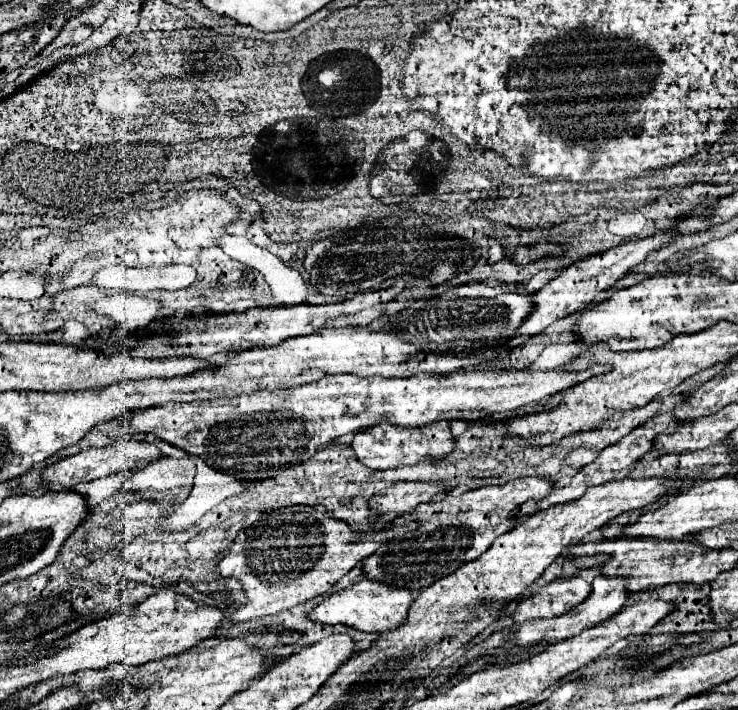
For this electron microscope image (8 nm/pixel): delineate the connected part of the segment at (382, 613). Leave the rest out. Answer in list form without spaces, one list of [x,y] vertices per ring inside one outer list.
[[[363,578],[357,584],[353,584],[351,588],[345,588],[341,592],[331,594],[325,602],[321,602],[317,608],[313,608],[307,616],[313,622],[347,624],[347,626],[353,626],[353,628],[363,630],[363,632],[383,634],[389,630],[397,630],[399,626],[405,624],[407,610],[415,598],[417,598],[417,592],[411,588],[397,588],[397,586],[383,584],[379,580]]]

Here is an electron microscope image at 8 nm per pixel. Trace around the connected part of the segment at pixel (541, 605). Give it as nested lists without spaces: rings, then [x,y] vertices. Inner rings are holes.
[[[583,578],[543,584],[541,588],[535,588],[531,596],[523,598],[517,604],[513,612],[513,622],[563,616],[575,606],[579,606],[589,596],[589,592],[591,586]]]

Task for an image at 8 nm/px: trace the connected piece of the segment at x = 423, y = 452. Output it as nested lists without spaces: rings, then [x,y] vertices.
[[[383,420],[375,426],[369,426],[361,432],[355,432],[351,438],[351,448],[357,454],[357,460],[373,470],[387,470],[387,468],[397,468],[397,466],[409,466],[417,464],[425,456],[431,458],[445,458],[449,452],[455,450],[455,440],[449,432],[449,422],[439,420],[427,426],[397,426],[391,424],[389,420]]]

